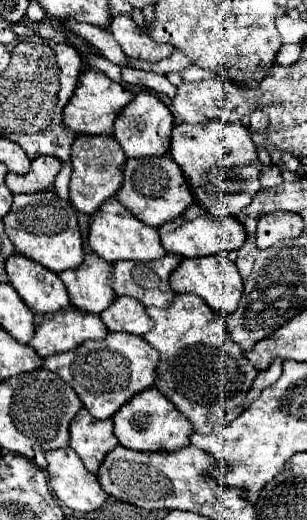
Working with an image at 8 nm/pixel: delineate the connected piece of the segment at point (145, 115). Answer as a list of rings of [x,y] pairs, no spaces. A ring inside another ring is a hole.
[[[139,92],[131,104],[115,120],[115,140],[121,144],[123,152],[129,158],[145,158],[145,156],[163,156],[169,154],[171,146],[171,130],[173,130],[173,114],[171,110],[149,92]]]

